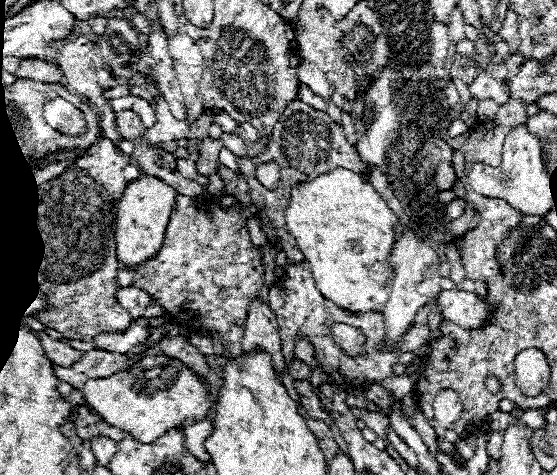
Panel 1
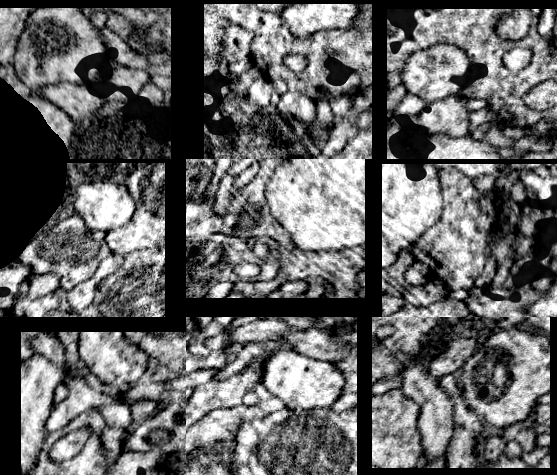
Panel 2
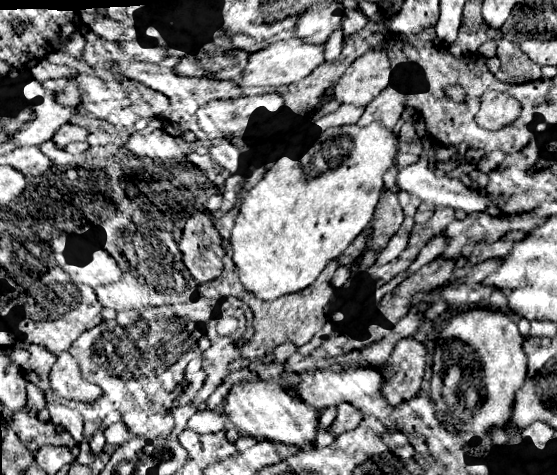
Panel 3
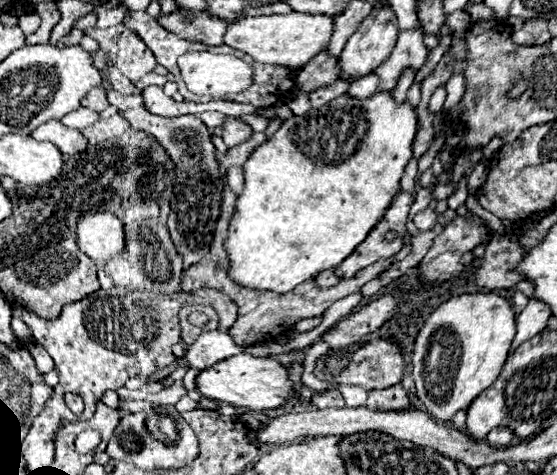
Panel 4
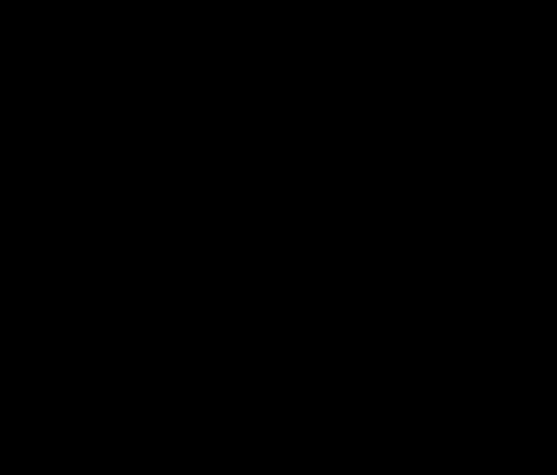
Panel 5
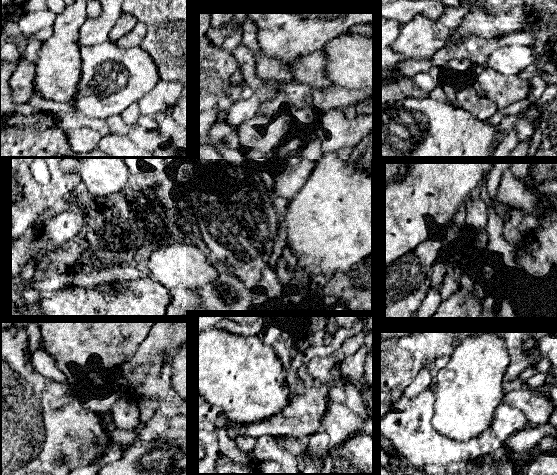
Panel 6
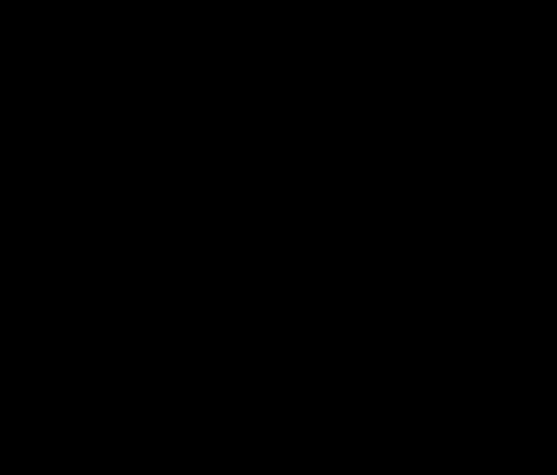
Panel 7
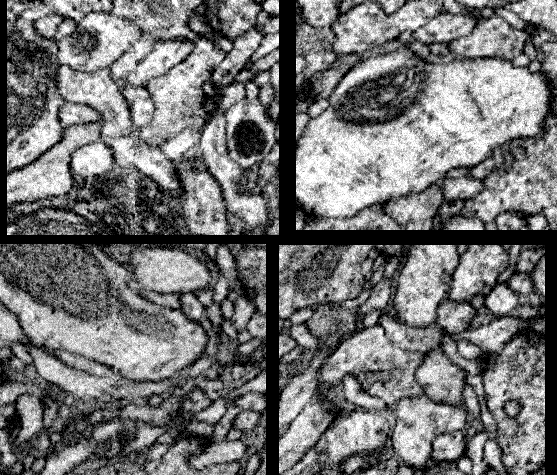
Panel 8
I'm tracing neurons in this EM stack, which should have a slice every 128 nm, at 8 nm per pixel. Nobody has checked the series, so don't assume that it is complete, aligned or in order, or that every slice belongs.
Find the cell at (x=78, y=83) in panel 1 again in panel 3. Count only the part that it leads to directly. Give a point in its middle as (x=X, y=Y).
(x=242, y=467)

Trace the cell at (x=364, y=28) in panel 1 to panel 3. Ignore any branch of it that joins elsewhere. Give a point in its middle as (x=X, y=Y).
(x=152, y=264)

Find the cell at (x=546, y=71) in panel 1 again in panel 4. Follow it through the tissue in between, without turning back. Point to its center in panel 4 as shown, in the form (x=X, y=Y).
(x=135, y=3)

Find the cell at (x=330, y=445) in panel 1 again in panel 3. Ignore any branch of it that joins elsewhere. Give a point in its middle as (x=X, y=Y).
(x=480, y=228)

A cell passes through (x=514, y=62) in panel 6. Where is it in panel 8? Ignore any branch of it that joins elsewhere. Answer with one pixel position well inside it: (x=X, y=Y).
(x=445, y=27)

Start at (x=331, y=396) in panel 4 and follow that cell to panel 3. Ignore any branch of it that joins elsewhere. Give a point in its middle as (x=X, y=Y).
(x=349, y=417)

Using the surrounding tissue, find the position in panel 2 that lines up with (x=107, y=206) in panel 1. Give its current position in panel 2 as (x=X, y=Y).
(x=297, y=421)

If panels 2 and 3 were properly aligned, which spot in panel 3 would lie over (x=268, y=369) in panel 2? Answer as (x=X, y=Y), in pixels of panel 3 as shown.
(x=253, y=416)

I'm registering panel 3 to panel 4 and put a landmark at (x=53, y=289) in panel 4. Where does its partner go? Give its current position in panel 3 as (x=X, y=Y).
(x=61, y=326)

